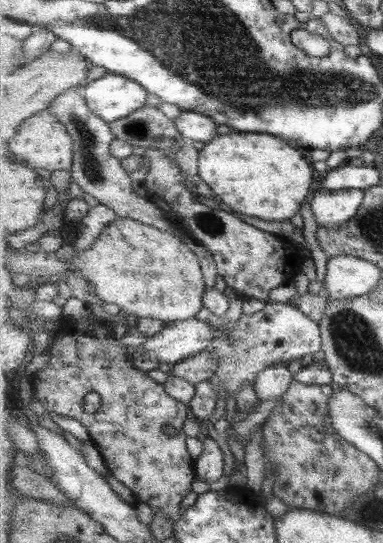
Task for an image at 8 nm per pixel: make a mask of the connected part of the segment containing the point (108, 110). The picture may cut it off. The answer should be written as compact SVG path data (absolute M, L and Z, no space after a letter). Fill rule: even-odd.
M107 73L82 90L91 110L110 124L148 106L149 90L125 75Z

